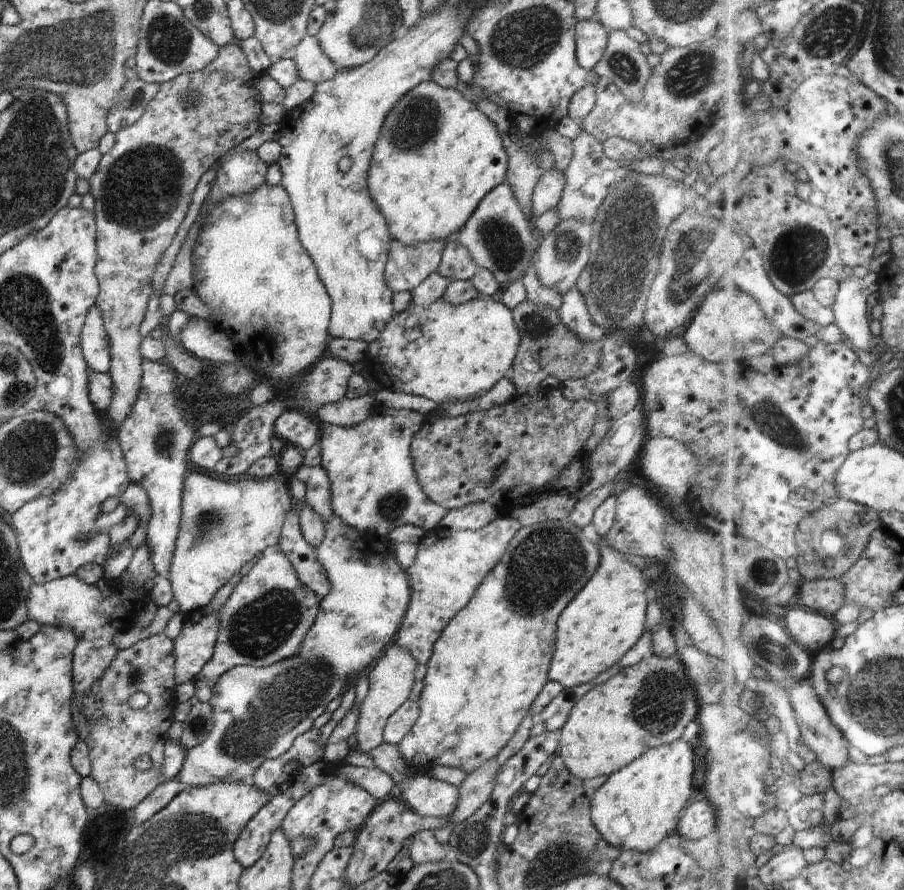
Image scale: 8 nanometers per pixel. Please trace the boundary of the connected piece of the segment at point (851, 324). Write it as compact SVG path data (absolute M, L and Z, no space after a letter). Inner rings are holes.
M880 276L850 278L842 282L838 300L834 304L838 326L862 350L874 348L874 332L870 328L870 296L880 290Z

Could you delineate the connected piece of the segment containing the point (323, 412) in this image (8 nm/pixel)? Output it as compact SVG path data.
M364 395L357 399L344 397L339 401L318 407L316 419L321 424L354 426L370 416L375 404L375 399L370 395Z

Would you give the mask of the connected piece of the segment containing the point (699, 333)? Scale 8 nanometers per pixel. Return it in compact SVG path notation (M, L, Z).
M715 283L712 292L704 297L682 338L690 352L704 360L728 363L730 360L736 362L742 358L754 358L772 352L774 342L780 336L782 334L770 326L770 320L766 318L761 306L745 290L738 286L734 290L734 286Z

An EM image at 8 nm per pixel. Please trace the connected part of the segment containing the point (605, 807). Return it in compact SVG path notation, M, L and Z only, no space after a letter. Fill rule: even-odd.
M692 735L647 750L629 765L612 773L598 788L590 805L591 821L610 846L620 852L647 853L676 832L682 810L694 799L694 752L690 744Z

